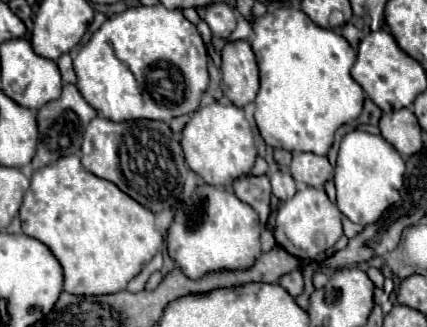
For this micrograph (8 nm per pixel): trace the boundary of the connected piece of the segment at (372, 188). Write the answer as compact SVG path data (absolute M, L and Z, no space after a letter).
M354 130L342 138L334 172L334 184L338 210L346 218L362 226L378 220L378 216L382 216L386 208L398 202L402 180L404 180L404 160L382 136Z

